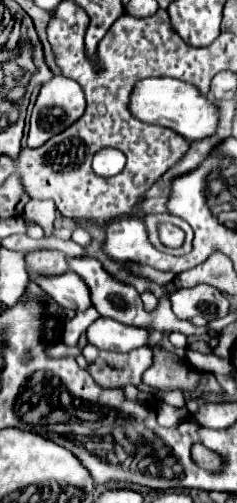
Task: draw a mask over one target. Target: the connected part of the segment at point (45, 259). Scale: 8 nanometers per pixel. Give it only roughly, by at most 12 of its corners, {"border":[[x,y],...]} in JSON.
{"border":[[30,250],[26,264],[34,272],[66,272],[60,250]]}

